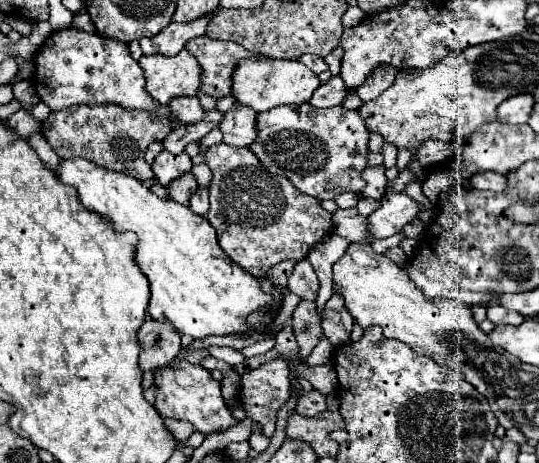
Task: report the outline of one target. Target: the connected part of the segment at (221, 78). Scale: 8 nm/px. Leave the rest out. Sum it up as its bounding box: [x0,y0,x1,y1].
[186,36,250,98]

